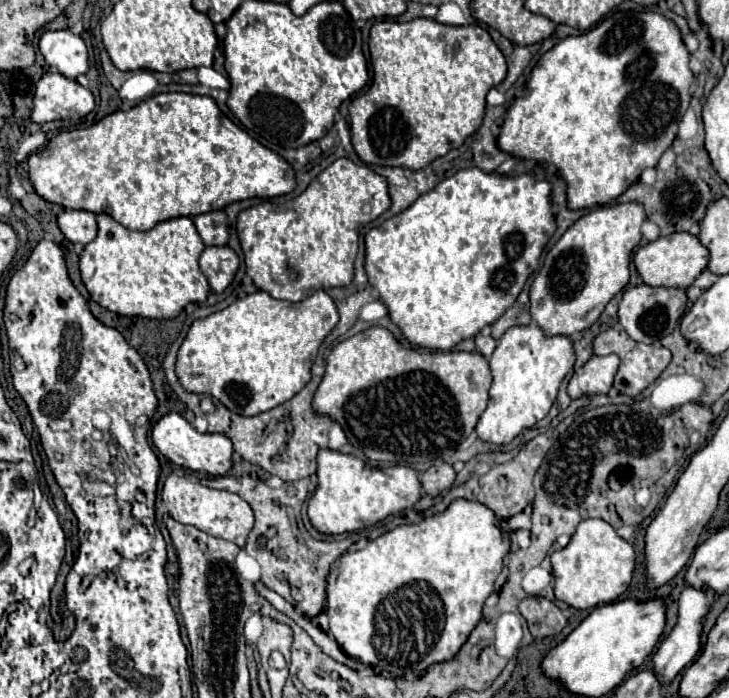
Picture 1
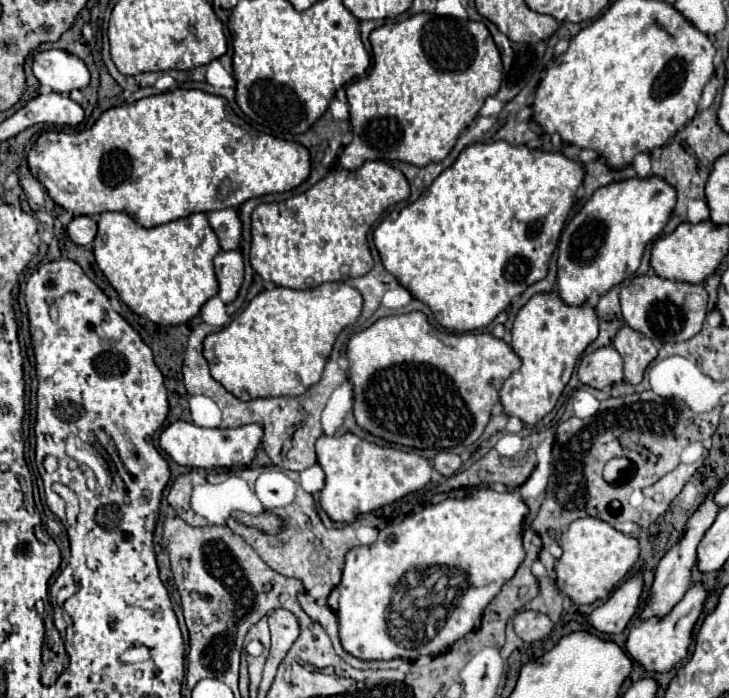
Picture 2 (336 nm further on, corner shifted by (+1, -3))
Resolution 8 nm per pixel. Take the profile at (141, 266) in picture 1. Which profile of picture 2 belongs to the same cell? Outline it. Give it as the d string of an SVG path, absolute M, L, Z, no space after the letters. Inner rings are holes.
M107 211L97 225L99 231L93 241L97 267L133 313L157 325L179 325L193 319L203 303L217 295L213 257L221 247L205 213L145 229L127 213Z

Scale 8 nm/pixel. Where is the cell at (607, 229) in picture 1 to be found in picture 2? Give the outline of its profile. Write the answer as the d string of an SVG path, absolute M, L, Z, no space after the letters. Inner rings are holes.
M659 177L627 179L597 189L561 233L557 249L559 297L567 305L579 307L585 305L593 293L605 295L625 277L633 275L639 269L645 245L665 227L665 221L673 211L675 195L673 187L665 185Z

